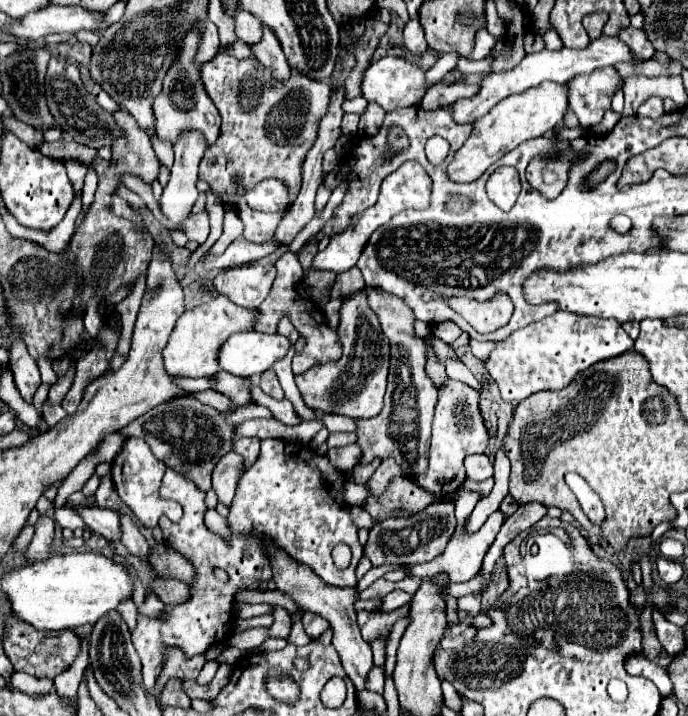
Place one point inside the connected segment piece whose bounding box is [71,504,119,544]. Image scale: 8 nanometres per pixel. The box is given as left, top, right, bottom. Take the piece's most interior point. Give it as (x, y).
(105, 522)

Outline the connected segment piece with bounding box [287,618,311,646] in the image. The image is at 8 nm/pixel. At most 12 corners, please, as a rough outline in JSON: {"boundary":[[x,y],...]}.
{"boundary":[[293,620],[289,644],[307,646],[311,638],[305,634],[301,620]]}

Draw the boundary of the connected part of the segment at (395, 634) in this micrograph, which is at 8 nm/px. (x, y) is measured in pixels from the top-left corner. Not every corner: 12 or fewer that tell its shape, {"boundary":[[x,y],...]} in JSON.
{"boundary":[[409,616],[399,619],[386,646],[385,675],[393,674],[397,648],[409,625]]}

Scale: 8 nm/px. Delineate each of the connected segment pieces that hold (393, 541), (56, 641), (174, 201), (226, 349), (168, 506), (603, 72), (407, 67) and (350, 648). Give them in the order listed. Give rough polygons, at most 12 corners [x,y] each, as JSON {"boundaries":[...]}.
{"boundaries":[[[435,500],[411,518],[369,530],[363,556],[429,562],[445,550],[455,506]],[[5,616],[3,648],[15,670],[53,680],[75,662],[81,636]],[[199,132],[175,144],[175,164],[159,206],[185,222],[199,196],[197,168],[207,144]],[[239,332],[219,350],[235,376],[259,376],[285,358],[281,334]],[[141,438],[113,462],[121,500],[149,528],[178,522],[181,505],[159,498],[165,464]],[[615,68],[573,78],[569,106],[583,128],[603,120],[623,88]],[[397,56],[371,62],[361,94],[391,112],[419,104],[425,74]],[[275,556],[275,590],[331,622],[333,646],[355,688],[373,666],[355,622],[355,588],[323,584]]]}

